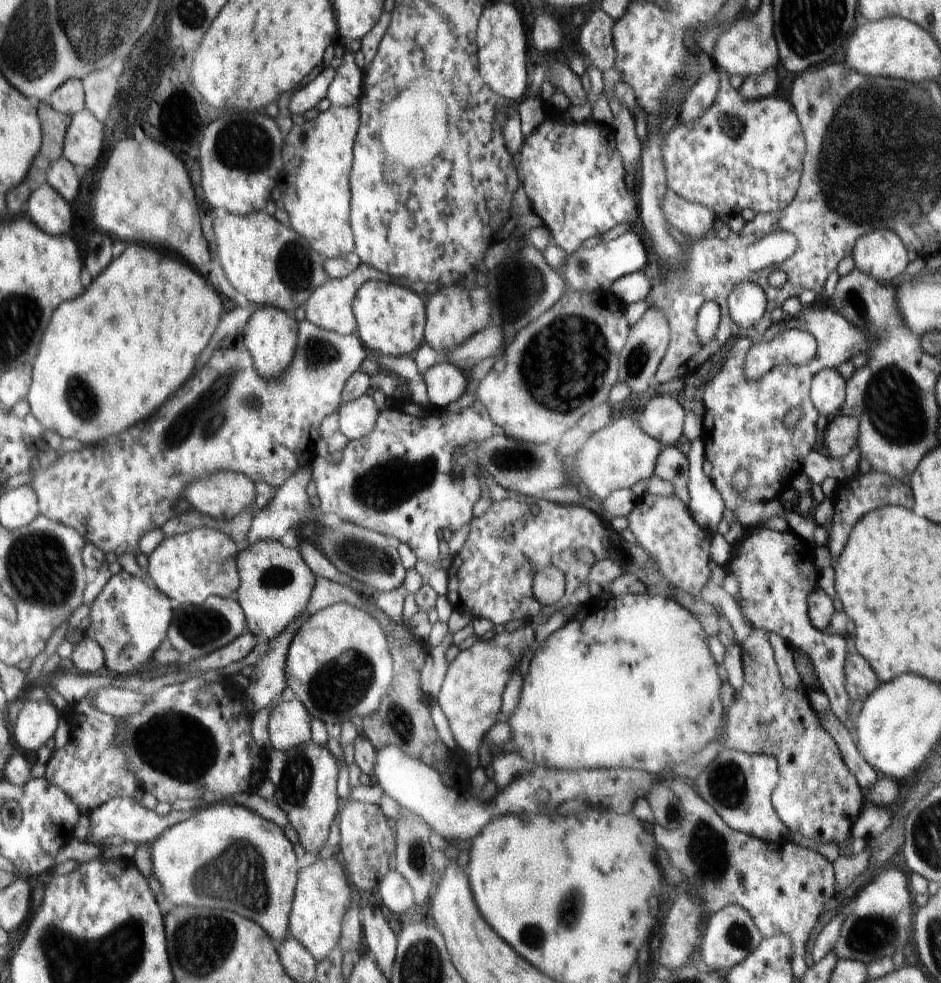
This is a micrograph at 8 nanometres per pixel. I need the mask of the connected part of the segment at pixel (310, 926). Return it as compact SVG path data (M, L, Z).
M339 857L306 859L298 872L289 918L289 937L300 941L316 961L321 961L339 944L343 918L351 906L352 894Z

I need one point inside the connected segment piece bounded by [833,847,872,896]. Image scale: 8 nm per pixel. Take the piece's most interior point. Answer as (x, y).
(847, 868)

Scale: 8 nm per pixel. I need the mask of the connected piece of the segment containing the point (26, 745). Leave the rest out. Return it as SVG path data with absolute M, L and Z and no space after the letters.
M26 700L14 728L14 743L20 750L37 751L54 736L58 728L58 714L52 702Z

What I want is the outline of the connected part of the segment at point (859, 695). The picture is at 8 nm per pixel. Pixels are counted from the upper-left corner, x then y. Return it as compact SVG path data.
M847 654L844 672L846 688L853 702L856 700L864 701L882 683L879 676L876 676L875 670L860 654Z

